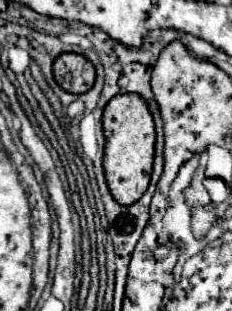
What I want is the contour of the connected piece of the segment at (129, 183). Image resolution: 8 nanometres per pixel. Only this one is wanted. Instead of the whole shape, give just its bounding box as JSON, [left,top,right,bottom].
[104,94,154,204]

